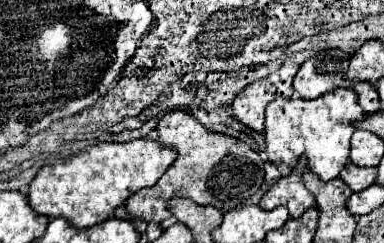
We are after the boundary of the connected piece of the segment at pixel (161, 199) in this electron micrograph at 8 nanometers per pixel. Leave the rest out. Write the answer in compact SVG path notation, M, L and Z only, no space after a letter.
M179 109L169 111L163 119L159 119L155 131L161 145L169 145L177 151L177 159L153 187L141 189L125 201L125 209L131 219L145 223L165 221L169 217L167 201L173 197L189 197L199 205L213 205L225 213L239 207L263 185L265 171L261 157L247 143L235 137L209 133L193 115Z

